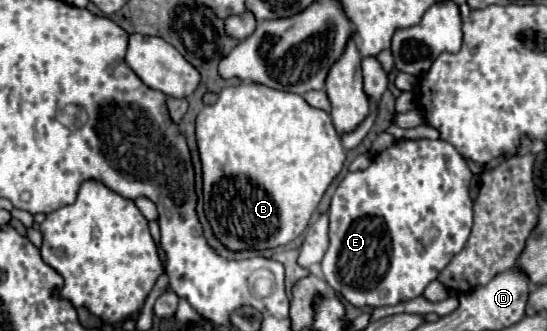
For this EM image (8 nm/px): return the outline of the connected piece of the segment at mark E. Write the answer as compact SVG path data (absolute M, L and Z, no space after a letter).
M422 138L422 140L398 140L390 148L380 152L366 170L348 172L346 178L336 188L336 192L332 196L330 210L328 210L328 214L330 214L330 246L328 246L324 260L322 260L322 272L324 272L326 282L336 292L340 292L340 296L344 300L348 300L354 306L394 306L398 302L422 296L424 288L432 280L436 280L436 276L442 272L442 268L452 260L454 254L460 252L460 248L466 244L466 240L470 236L470 228L472 228L472 200L468 194L470 180L472 180L472 172L470 172L466 160L456 152L456 148L452 148L452 144L448 144L442 138L440 140L426 140L426 138Z

